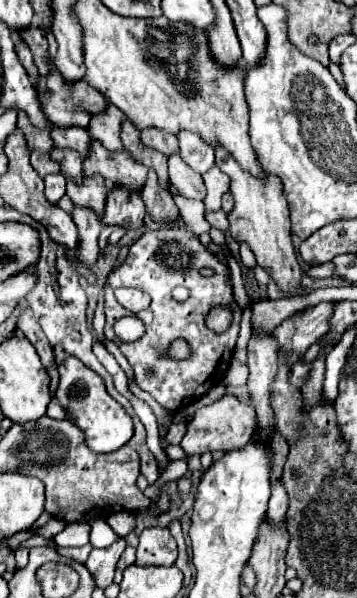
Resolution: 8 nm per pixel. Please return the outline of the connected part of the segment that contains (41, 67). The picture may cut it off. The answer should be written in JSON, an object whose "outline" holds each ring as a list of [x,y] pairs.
{"outline":[[[32,26],[32,30],[28,30],[28,34],[22,34],[22,40],[30,46],[32,54],[34,54],[34,62],[38,66],[38,72],[44,76],[50,72],[52,62],[48,60],[48,40],[46,36],[40,32],[38,26]]]}

